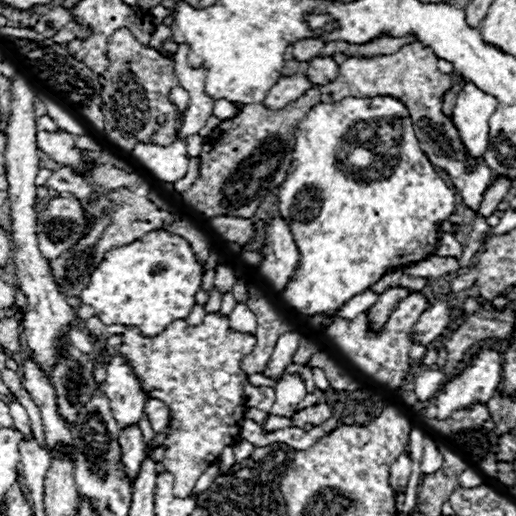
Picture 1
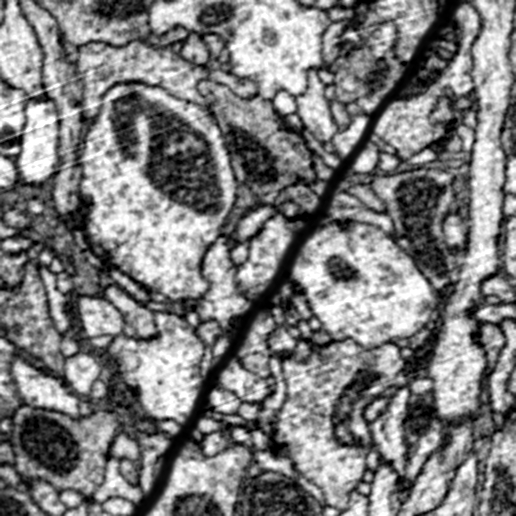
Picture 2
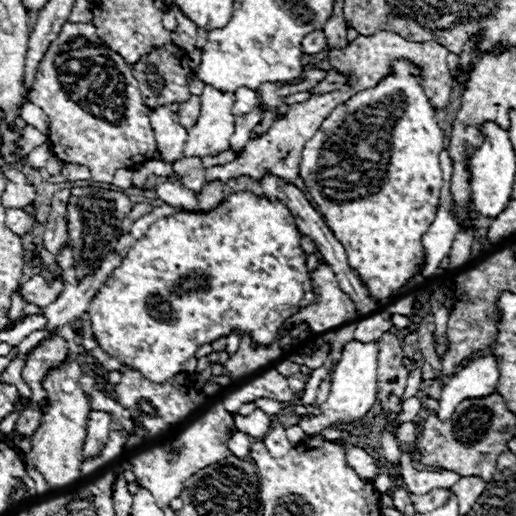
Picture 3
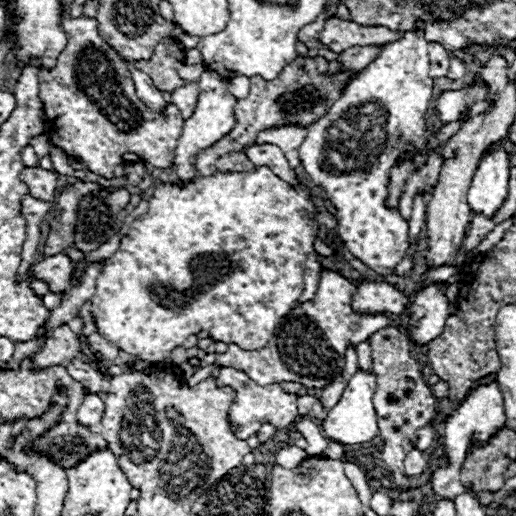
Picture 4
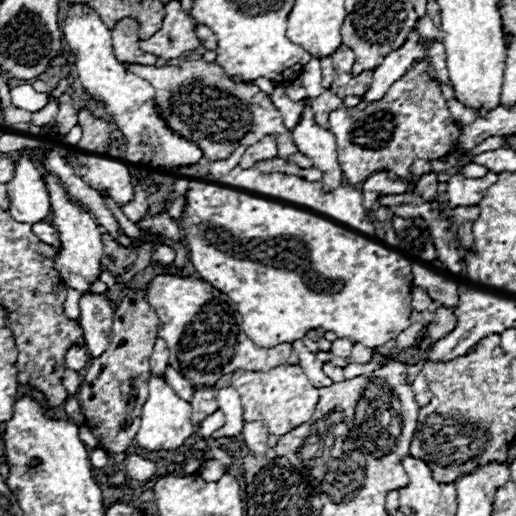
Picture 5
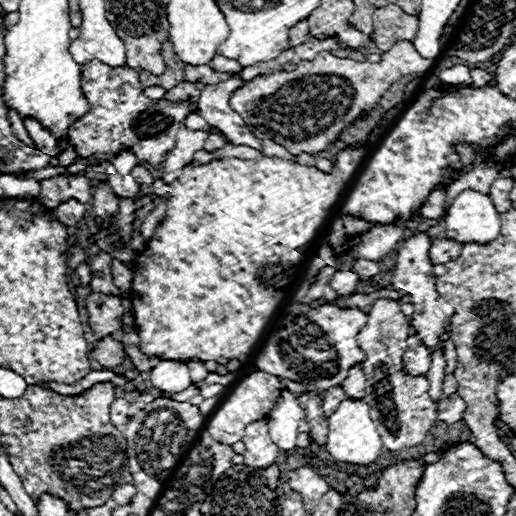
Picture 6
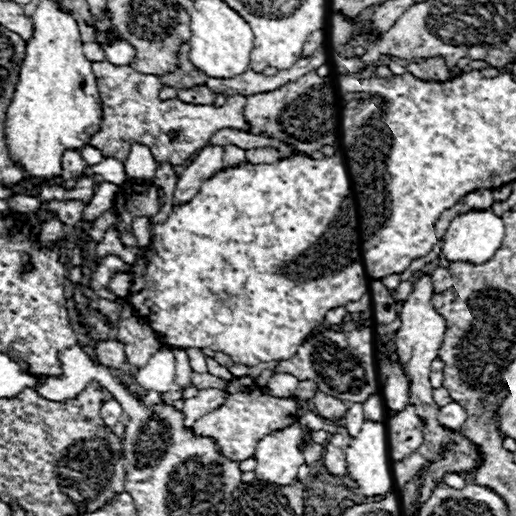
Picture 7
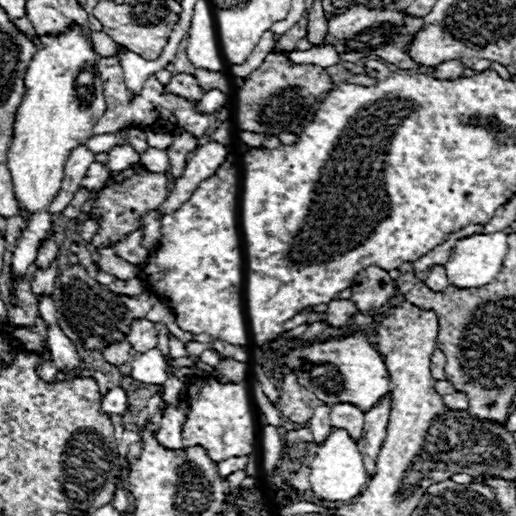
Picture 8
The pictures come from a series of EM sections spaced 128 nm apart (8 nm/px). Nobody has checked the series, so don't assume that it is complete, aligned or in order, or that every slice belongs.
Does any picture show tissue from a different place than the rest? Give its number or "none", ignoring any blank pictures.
none

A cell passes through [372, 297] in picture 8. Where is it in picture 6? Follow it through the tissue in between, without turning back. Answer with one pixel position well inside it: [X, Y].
[404, 413]

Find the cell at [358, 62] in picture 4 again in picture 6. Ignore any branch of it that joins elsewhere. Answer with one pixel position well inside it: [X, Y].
[392, 25]

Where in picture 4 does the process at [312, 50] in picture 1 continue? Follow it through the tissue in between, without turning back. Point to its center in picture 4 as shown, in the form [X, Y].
[310, 32]

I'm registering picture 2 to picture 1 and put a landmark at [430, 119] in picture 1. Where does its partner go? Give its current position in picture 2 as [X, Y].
[86, 116]

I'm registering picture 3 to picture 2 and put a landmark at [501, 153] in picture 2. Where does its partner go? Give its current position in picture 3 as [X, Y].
[7, 167]

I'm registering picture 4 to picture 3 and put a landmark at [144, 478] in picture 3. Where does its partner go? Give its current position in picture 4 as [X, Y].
[152, 496]

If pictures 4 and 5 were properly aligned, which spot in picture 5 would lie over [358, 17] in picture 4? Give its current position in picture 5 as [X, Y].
[155, 26]

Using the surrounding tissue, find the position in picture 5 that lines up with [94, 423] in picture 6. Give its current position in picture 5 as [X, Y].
[444, 402]

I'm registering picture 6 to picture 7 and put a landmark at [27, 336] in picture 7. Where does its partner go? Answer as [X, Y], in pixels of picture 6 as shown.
[35, 335]

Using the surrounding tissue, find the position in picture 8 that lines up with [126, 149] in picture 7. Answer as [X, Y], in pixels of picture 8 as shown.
[126, 139]

